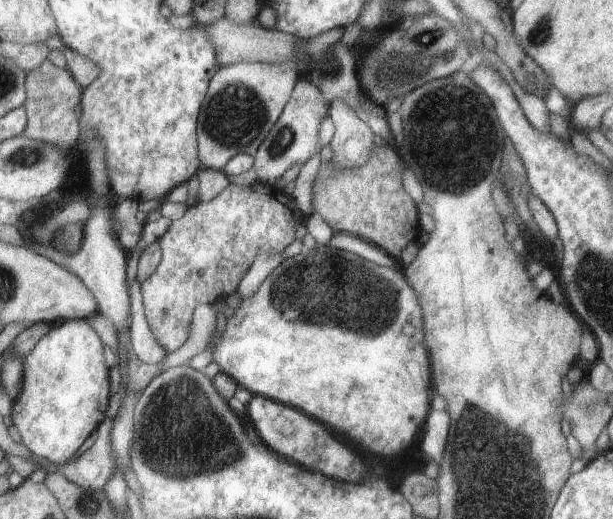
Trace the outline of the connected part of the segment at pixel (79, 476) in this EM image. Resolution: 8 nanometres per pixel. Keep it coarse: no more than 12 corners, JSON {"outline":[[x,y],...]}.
{"outline":[[105,417],[94,445],[58,471],[85,489],[103,490],[117,471],[113,418]]}

